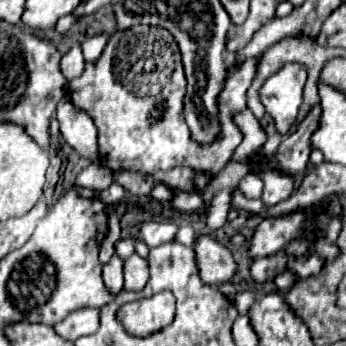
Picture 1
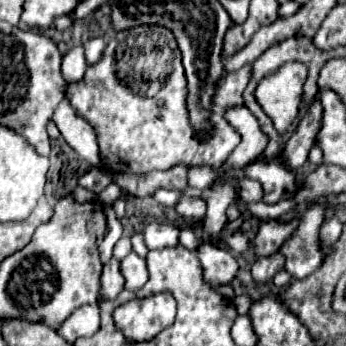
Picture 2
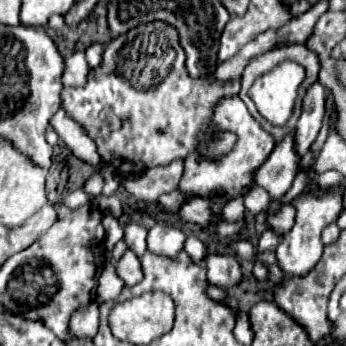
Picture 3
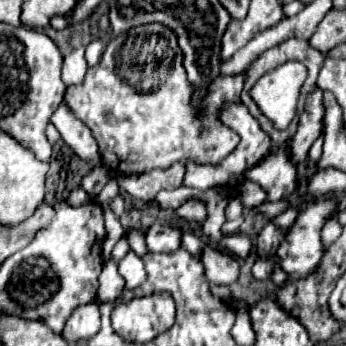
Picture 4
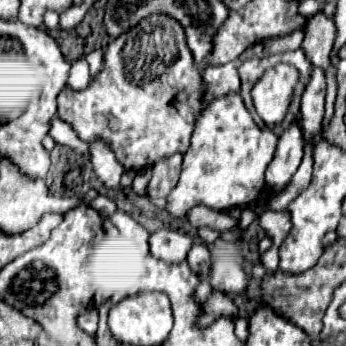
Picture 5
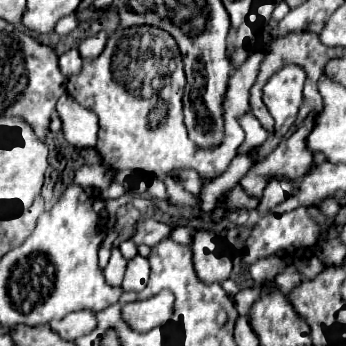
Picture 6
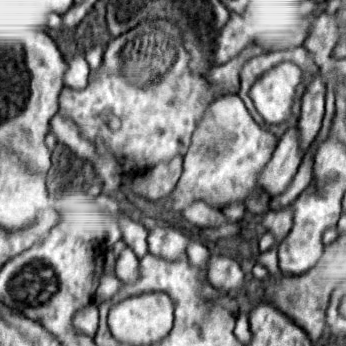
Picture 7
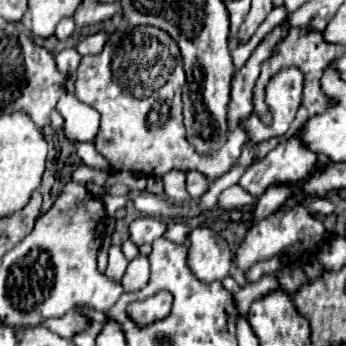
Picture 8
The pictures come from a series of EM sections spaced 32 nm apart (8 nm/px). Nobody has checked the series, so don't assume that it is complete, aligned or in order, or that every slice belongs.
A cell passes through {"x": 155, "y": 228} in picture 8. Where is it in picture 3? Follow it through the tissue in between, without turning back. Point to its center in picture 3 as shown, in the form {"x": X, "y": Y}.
{"x": 162, "y": 240}

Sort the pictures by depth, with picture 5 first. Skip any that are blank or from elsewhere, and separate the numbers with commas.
5, 7, 3, 4, 2, 1, 6, 8

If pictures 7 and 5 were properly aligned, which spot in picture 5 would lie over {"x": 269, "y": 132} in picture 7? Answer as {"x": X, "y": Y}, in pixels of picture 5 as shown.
{"x": 269, "y": 132}

